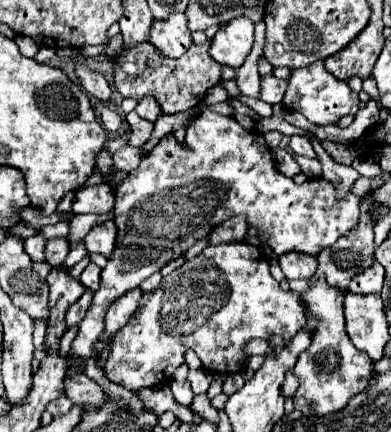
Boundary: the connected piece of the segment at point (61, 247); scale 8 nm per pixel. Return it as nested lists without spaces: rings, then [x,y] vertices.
[[[54,237],[48,241],[46,245],[46,261],[52,265],[52,267],[58,267],[64,263],[64,259],[68,257],[68,251],[70,251],[70,243],[68,239],[64,237]]]

